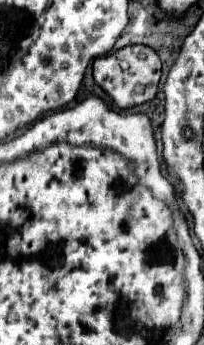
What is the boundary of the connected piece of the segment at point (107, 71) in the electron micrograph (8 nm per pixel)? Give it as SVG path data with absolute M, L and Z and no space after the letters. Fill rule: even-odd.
M126 46L118 52L96 58L92 70L94 70L96 84L110 96L114 106L120 110L128 110L132 106L140 106L156 96L162 62L160 62L158 54L148 46ZM124 62L126 62L126 68L122 68Z

